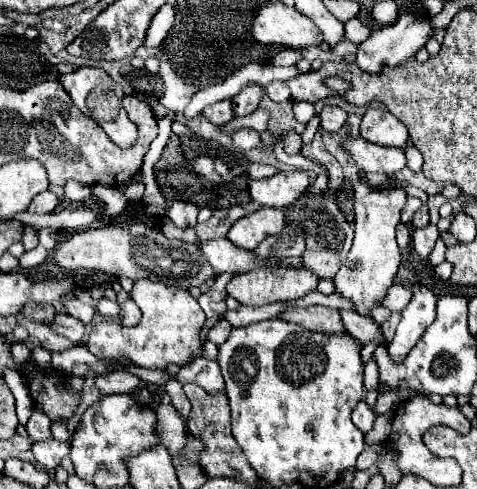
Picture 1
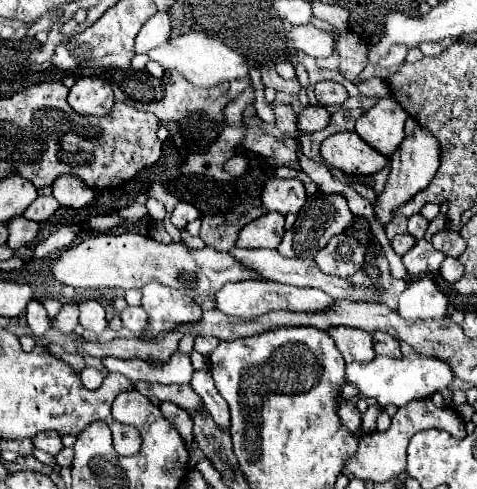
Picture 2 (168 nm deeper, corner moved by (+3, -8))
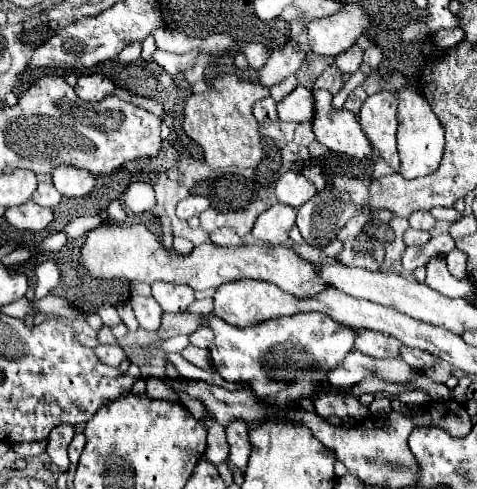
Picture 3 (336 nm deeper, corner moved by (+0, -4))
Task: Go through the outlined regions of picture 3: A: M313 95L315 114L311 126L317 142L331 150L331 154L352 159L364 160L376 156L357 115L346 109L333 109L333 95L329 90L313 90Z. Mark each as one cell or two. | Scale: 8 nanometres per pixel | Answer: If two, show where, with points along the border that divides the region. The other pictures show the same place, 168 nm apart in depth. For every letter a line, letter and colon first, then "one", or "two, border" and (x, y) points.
A: one

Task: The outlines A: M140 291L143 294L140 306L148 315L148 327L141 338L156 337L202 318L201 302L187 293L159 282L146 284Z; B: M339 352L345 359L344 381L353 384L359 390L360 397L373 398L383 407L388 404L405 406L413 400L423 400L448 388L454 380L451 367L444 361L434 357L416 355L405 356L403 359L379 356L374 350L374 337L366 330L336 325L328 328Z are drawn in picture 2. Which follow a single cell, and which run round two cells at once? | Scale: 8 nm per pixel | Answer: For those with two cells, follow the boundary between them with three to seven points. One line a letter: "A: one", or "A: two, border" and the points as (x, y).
A: one
B: two, border (377, 355), (370, 361), (350, 361), (346, 363)

